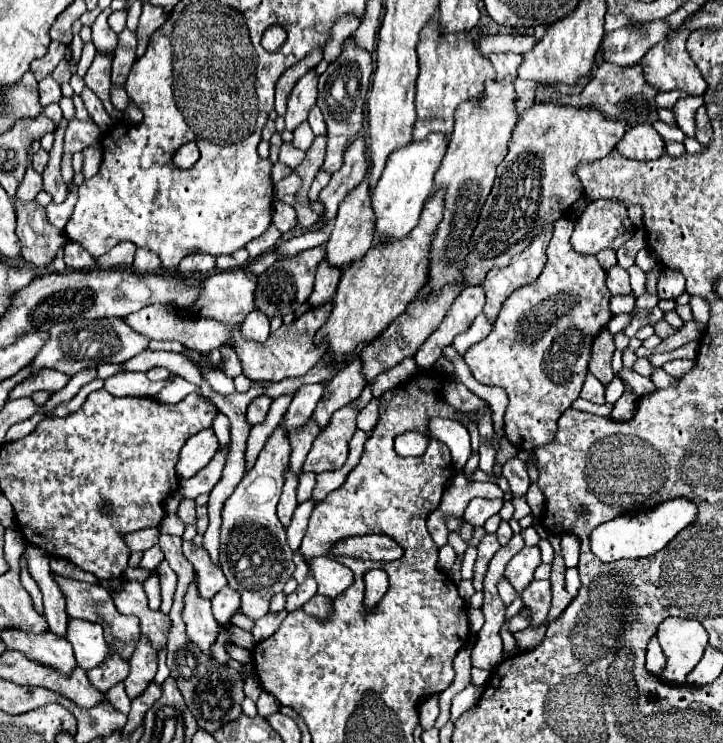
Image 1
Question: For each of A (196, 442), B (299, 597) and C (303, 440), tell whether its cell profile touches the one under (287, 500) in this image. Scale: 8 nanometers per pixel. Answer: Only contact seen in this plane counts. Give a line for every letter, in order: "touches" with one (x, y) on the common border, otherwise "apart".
A: apart
B: apart
C: touches (292, 474)

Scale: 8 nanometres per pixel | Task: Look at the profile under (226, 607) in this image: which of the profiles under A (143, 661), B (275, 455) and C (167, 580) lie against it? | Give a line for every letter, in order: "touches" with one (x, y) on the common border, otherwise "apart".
A: apart
B: touches (238, 593)
C: apart

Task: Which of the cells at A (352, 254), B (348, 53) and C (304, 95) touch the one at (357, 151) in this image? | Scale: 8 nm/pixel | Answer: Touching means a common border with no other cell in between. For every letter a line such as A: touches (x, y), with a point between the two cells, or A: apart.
A: touches (344, 198)
B: touches (344, 152)
C: apart

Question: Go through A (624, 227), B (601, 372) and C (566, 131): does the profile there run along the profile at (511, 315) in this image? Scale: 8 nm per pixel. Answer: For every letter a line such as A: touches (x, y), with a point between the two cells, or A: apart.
A: touches (571, 243)
B: touches (591, 348)
C: touches (559, 218)

